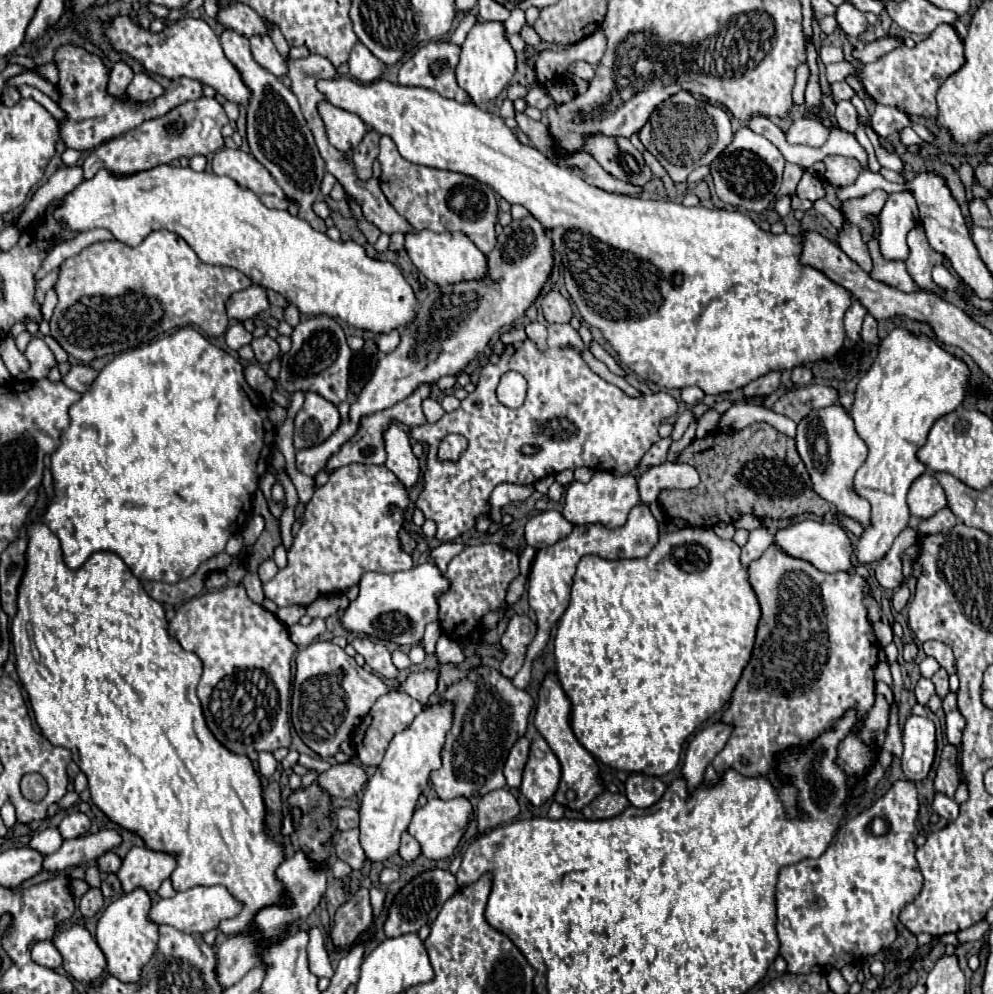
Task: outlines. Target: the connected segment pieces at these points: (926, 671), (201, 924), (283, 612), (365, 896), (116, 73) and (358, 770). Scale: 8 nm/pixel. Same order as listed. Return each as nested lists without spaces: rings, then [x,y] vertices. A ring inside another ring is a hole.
[[[925,657],[925,659],[921,661],[921,665],[919,665],[919,667],[921,667],[921,675],[923,675],[923,677],[927,677],[927,679],[929,679],[929,677],[933,677],[933,673],[937,673],[937,671],[939,671],[939,663],[937,663],[933,657]]]
[[[211,885],[211,887],[191,887],[187,891],[177,893],[171,899],[159,899],[151,911],[149,911],[149,919],[157,925],[165,923],[171,925],[183,933],[205,933],[211,929],[217,929],[219,921],[223,919],[231,919],[241,911],[241,903],[235,901],[235,897],[223,887],[223,885]]]
[[[293,605],[293,607],[283,607],[283,609],[277,609],[275,611],[275,617],[279,621],[283,621],[287,627],[299,623],[299,619],[305,615],[305,609],[299,607],[299,605]]]
[[[359,889],[347,903],[343,903],[333,919],[331,939],[335,947],[351,947],[357,937],[373,923],[373,909],[369,903],[369,891]]]
[[[117,61],[113,65],[111,77],[109,77],[109,95],[113,95],[113,97],[123,95],[123,91],[131,83],[131,79],[133,79],[133,69],[125,61]]]
[[[339,763],[331,769],[319,773],[319,787],[323,787],[331,797],[351,797],[363,789],[367,773],[357,763]]]

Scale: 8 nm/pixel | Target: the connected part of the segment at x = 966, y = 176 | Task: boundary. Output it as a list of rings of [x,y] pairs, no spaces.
[[[967,162],[963,163],[958,170],[960,180],[965,188],[966,193],[966,200],[971,203],[973,201],[973,194],[971,191],[971,185],[973,184],[974,179],[974,173],[973,168],[971,165]]]

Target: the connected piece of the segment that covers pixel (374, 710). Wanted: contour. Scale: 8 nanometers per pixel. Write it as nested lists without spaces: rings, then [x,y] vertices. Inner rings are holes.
[[[407,693],[381,695],[352,735],[352,743],[355,745],[355,751],[361,764],[365,767],[378,766],[393,735],[407,729],[421,711],[423,711],[423,705]]]

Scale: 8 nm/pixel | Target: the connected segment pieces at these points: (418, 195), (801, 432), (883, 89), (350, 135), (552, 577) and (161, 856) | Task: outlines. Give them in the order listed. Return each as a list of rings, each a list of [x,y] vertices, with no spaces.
[[[383,135],[379,141],[379,161],[383,171],[381,189],[385,197],[417,231],[463,231],[485,255],[495,247],[495,223],[499,207],[497,195],[489,185],[483,185],[477,179],[461,173],[409,163],[399,155],[393,139],[387,135]]]
[[[839,403],[811,411],[797,425],[795,445],[811,475],[813,491],[825,501],[829,501],[835,509],[845,513],[847,517],[867,525],[871,515],[871,505],[853,491],[853,477],[867,459],[867,445],[855,431],[855,423],[851,415]]]
[[[941,23],[927,39],[919,41],[913,49],[909,47],[895,47],[887,55],[879,57],[873,63],[863,65],[861,71],[861,81],[865,85],[865,91],[883,105],[893,105],[901,109],[903,113],[911,115],[921,115],[927,119],[933,119],[937,115],[937,103],[935,95],[941,83],[959,71],[959,67],[965,63],[965,53],[963,53],[963,41],[959,39],[957,31]]]
[[[325,99],[319,103],[319,115],[325,123],[329,143],[343,153],[355,149],[367,133],[367,125],[357,115],[343,111]]]
[[[635,505],[629,513],[627,523],[617,529],[605,529],[603,525],[577,525],[577,527],[573,527],[573,531],[567,537],[559,539],[555,545],[549,545],[549,547],[543,547],[537,551],[533,565],[531,565],[531,573],[529,573],[527,593],[529,593],[529,605],[537,615],[539,631],[527,649],[523,668],[512,680],[515,687],[525,689],[528,686],[531,678],[532,659],[542,653],[549,641],[551,627],[565,613],[565,609],[569,605],[569,591],[571,591],[571,583],[573,583],[573,573],[575,573],[579,559],[583,555],[599,555],[603,559],[647,557],[657,541],[659,541],[659,525],[657,525],[653,513],[649,511],[647,505]]]
[[[133,847],[125,855],[125,863],[117,871],[123,893],[131,893],[143,887],[147,893],[155,893],[159,885],[169,879],[177,861],[169,853],[157,853],[147,847]]]

